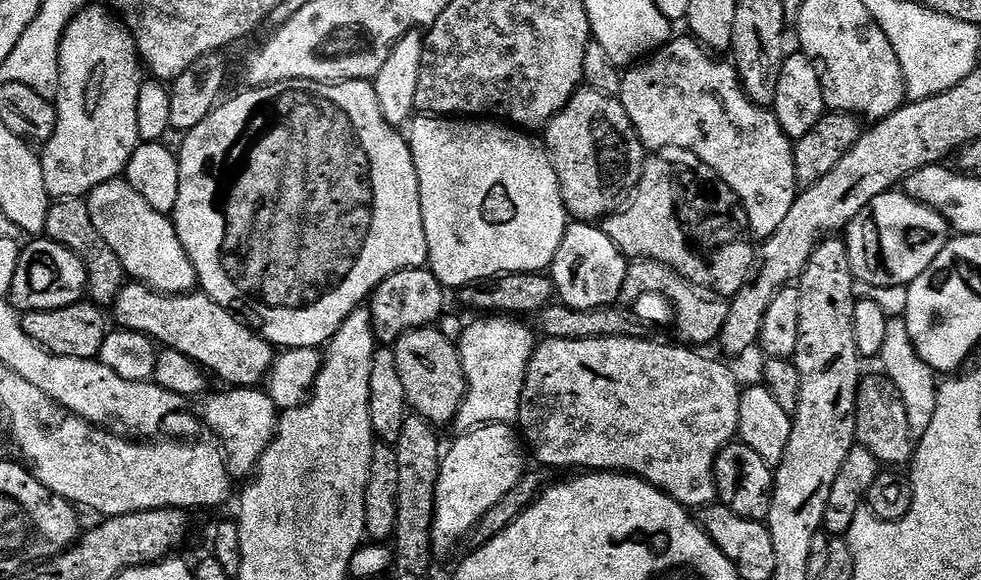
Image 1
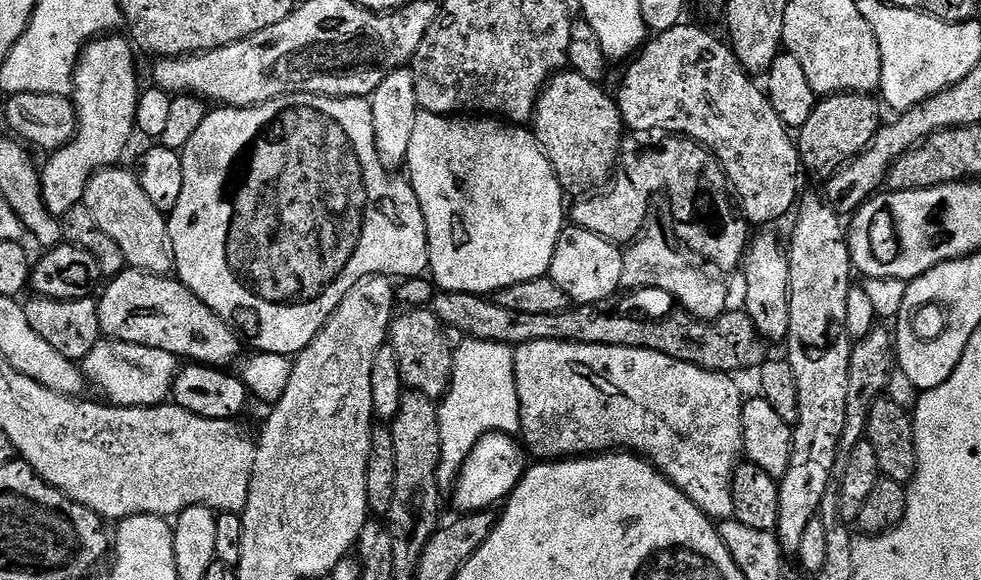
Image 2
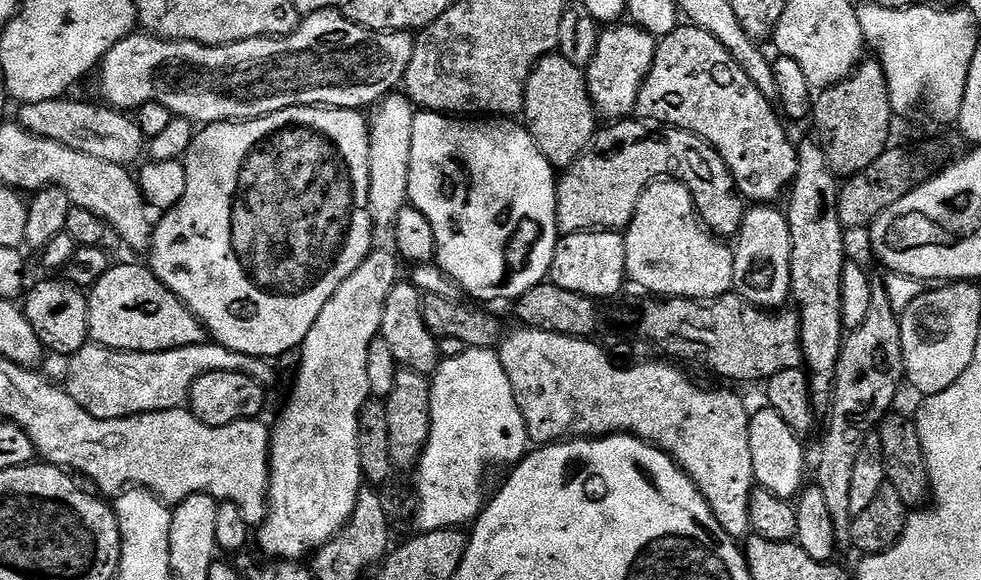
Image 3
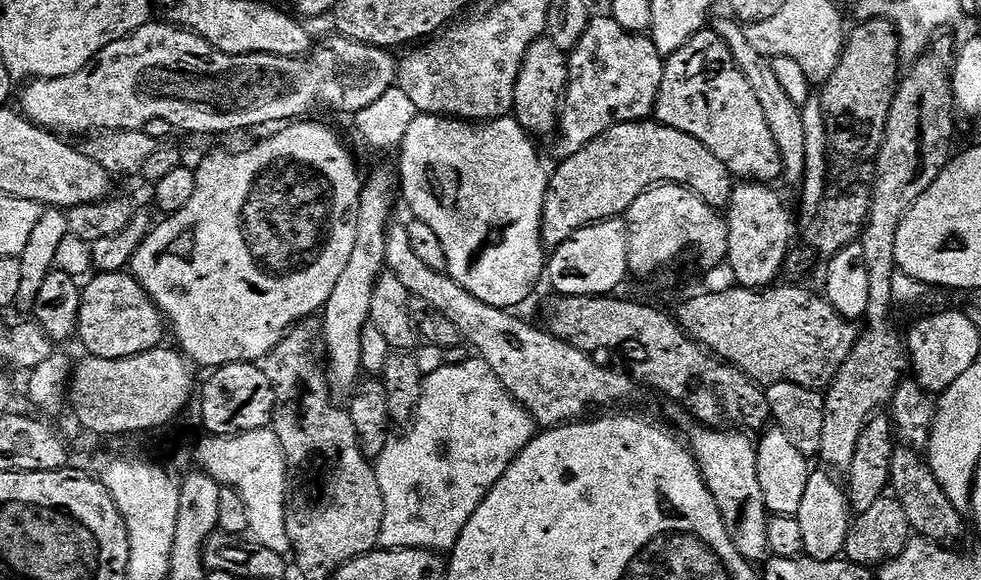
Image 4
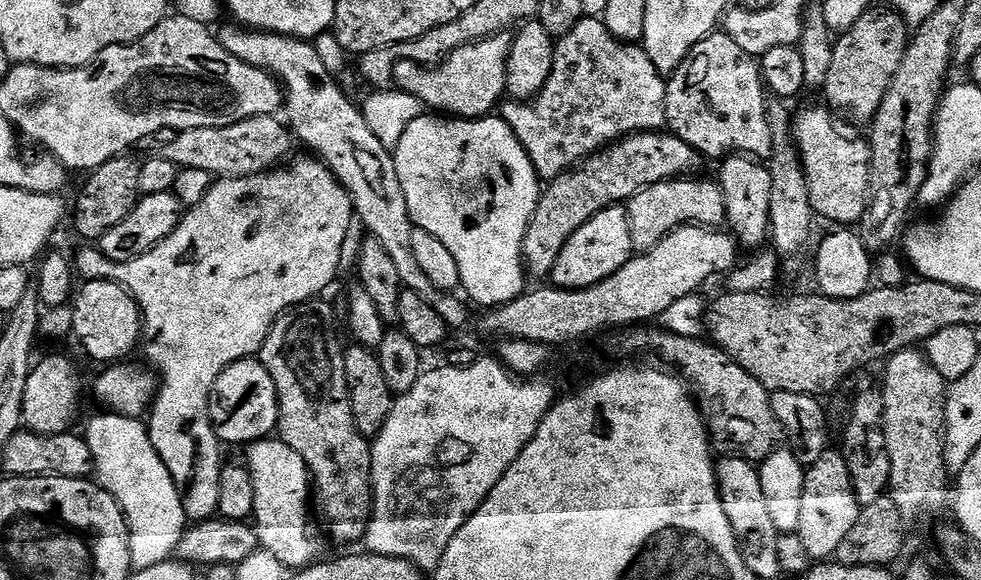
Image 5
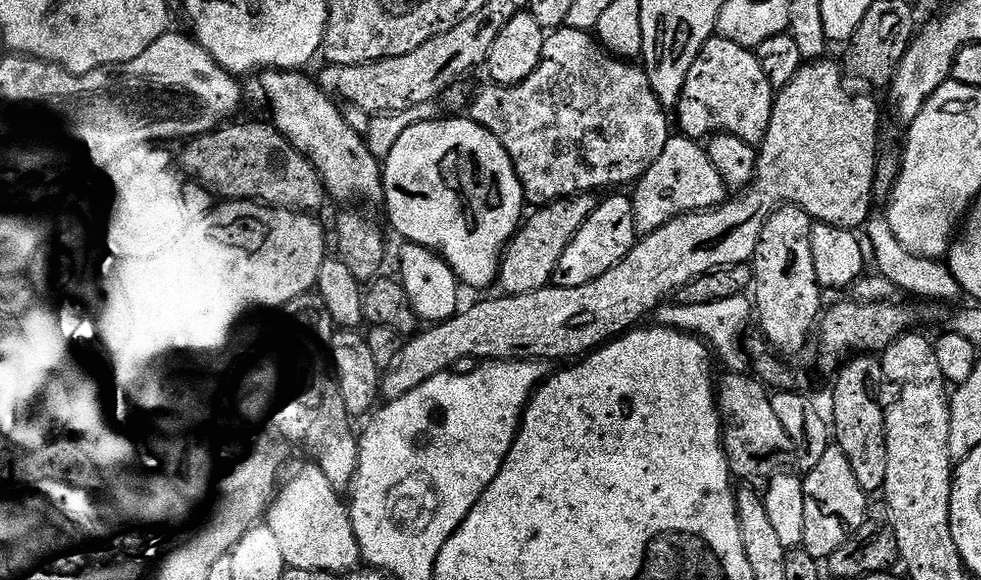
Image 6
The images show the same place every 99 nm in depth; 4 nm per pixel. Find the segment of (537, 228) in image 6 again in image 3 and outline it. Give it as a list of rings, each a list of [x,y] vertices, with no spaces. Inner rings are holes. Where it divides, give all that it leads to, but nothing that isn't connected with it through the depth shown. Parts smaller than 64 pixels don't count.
[[[625,118],[619,122],[609,123],[607,126],[601,127],[596,135],[592,145],[582,153],[573,164],[563,169],[562,175],[556,182],[556,230],[557,233],[569,236],[575,232],[595,232],[597,230],[624,230],[627,229],[629,222],[634,218],[636,213],[636,203],[638,198],[642,198],[642,194],[647,190],[649,184],[654,180],[679,180],[685,184],[690,190],[692,200],[696,203],[696,212],[700,215],[700,222],[714,236],[721,238],[734,238],[740,233],[740,227],[744,221],[744,213],[746,211],[746,201],[743,196],[736,190],[736,183],[730,174],[730,170],[722,162],[722,158],[716,151],[705,142],[701,136],[694,135],[693,132],[684,132],[681,128],[669,128],[667,126],[653,126],[648,122],[641,122],[636,118]]]

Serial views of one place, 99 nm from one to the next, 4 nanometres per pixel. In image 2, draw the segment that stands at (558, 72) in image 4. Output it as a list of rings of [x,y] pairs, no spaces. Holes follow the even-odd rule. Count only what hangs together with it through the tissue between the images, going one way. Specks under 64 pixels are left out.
[[[565,70],[548,81],[540,99],[536,101],[536,114],[530,128],[540,143],[540,149],[546,154],[554,174],[560,180],[560,187],[565,190],[577,188],[580,194],[591,193],[607,185],[617,171],[626,129],[617,101],[613,97],[611,100],[604,90],[601,85],[590,82],[590,78],[582,78],[582,74]]]

